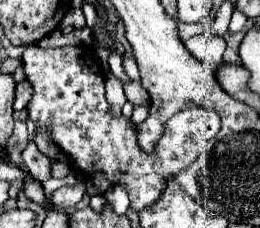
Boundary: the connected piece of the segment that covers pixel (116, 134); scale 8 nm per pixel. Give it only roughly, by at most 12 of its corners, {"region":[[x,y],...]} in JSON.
{"region":[[29,46],[27,116],[77,172],[143,210],[219,132],[177,112],[145,154],[111,118],[93,48]]}

